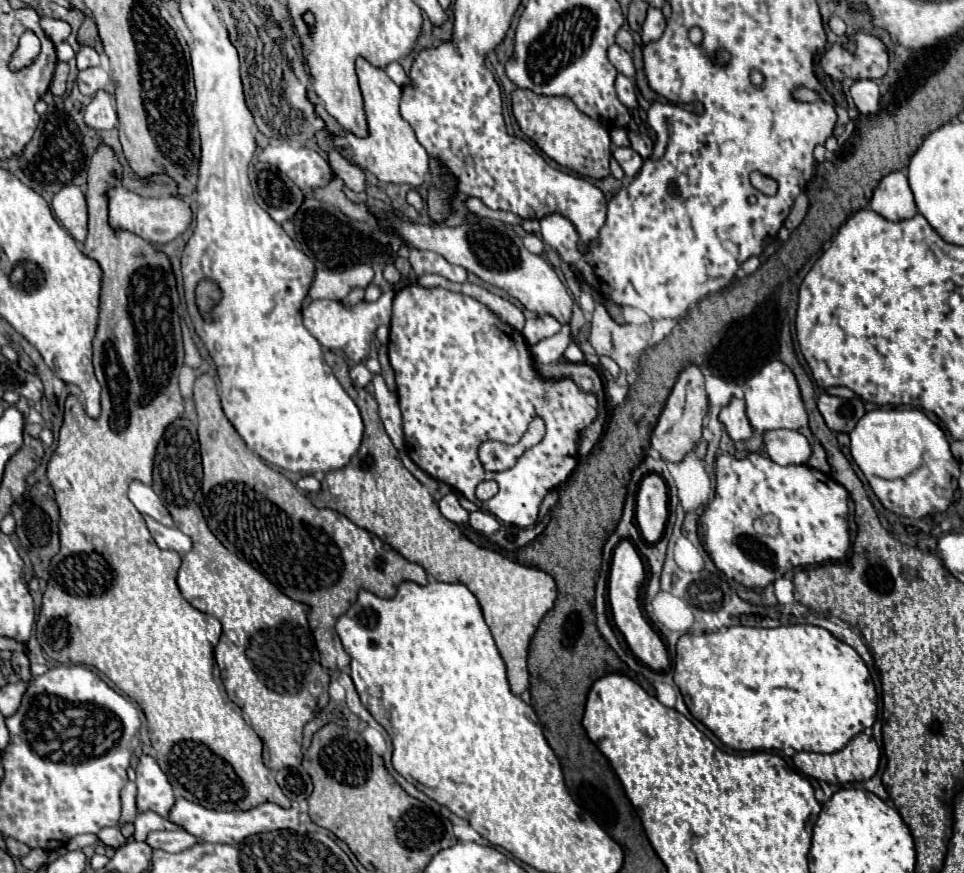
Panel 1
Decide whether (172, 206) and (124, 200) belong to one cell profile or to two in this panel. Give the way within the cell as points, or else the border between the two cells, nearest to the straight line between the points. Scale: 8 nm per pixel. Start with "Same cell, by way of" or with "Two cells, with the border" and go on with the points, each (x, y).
Same cell, by way of (146, 209)

